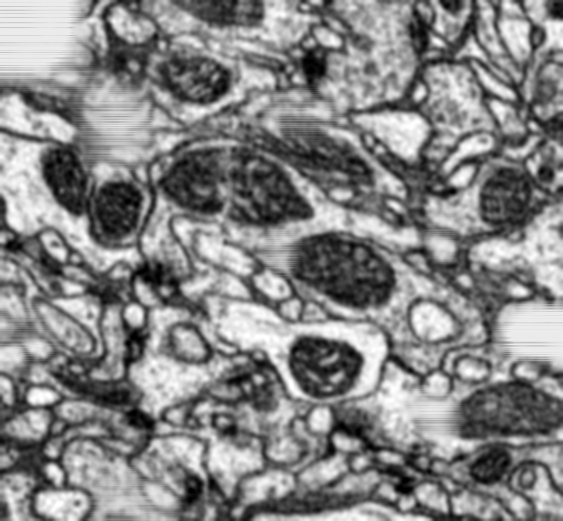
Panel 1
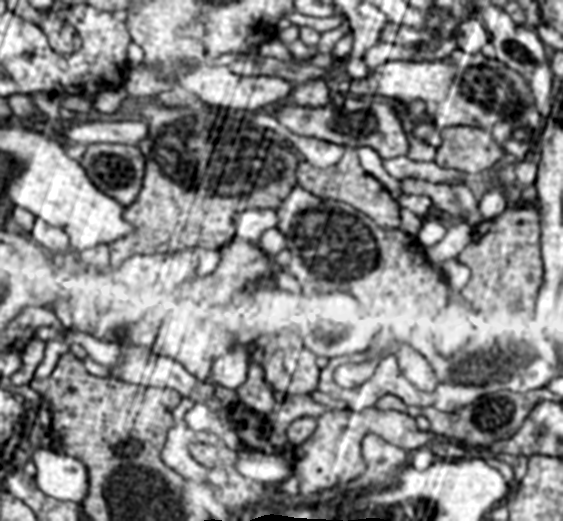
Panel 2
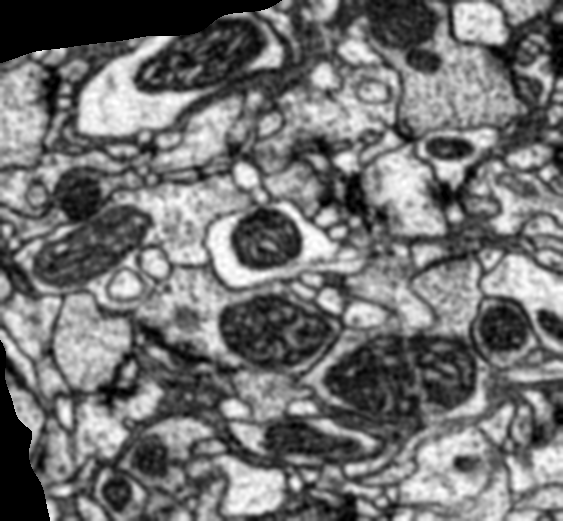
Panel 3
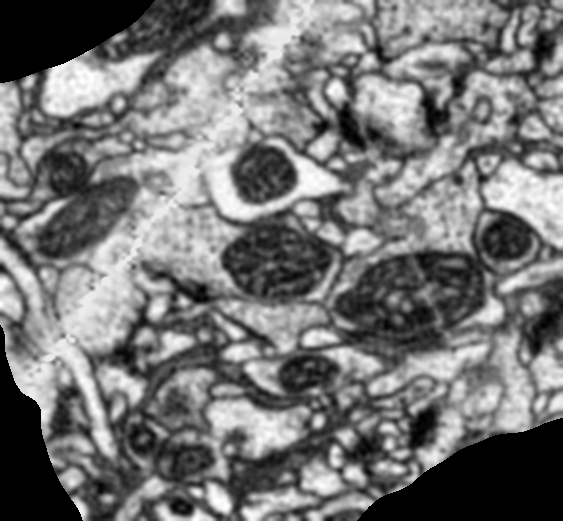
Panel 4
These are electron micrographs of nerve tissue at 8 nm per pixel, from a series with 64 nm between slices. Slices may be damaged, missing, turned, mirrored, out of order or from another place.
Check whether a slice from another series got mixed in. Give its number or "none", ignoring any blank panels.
none

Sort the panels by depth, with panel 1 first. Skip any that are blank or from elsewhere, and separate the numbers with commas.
1, 3, 4, 2

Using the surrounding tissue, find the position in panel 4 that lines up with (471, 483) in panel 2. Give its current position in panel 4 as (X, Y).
(63, 98)

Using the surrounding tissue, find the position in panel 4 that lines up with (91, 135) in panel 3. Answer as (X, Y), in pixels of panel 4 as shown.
(66, 110)

